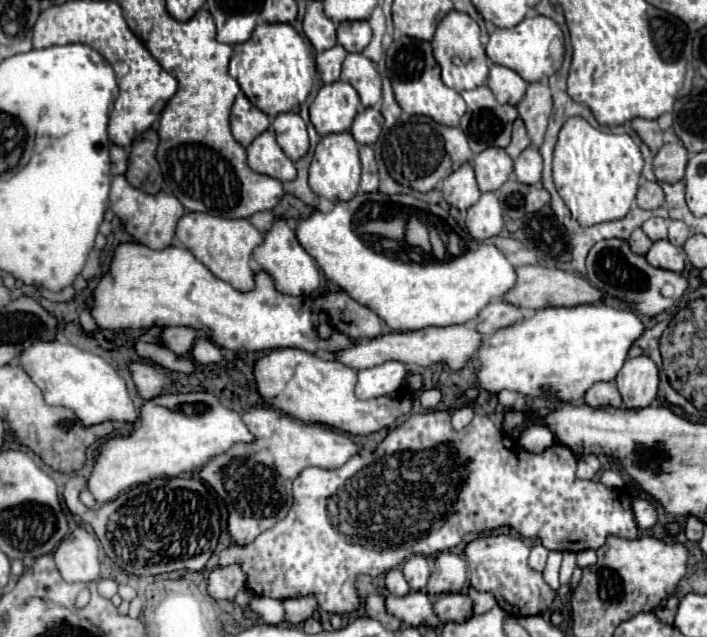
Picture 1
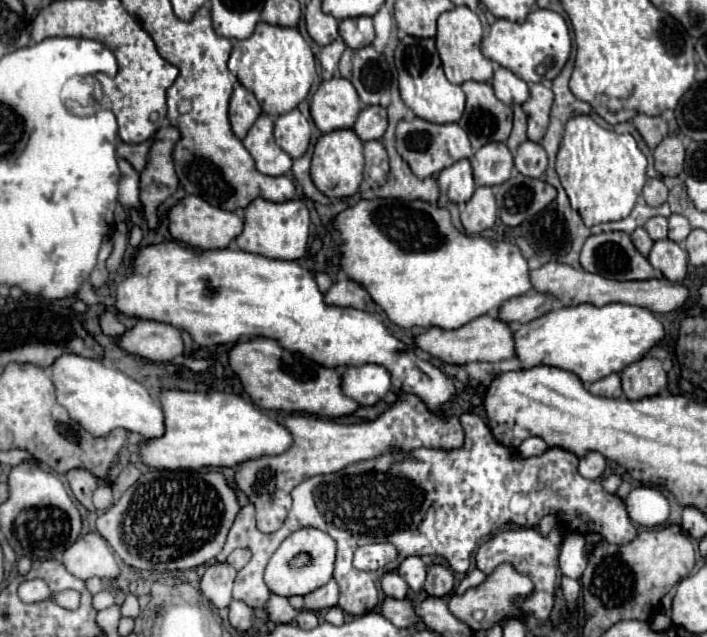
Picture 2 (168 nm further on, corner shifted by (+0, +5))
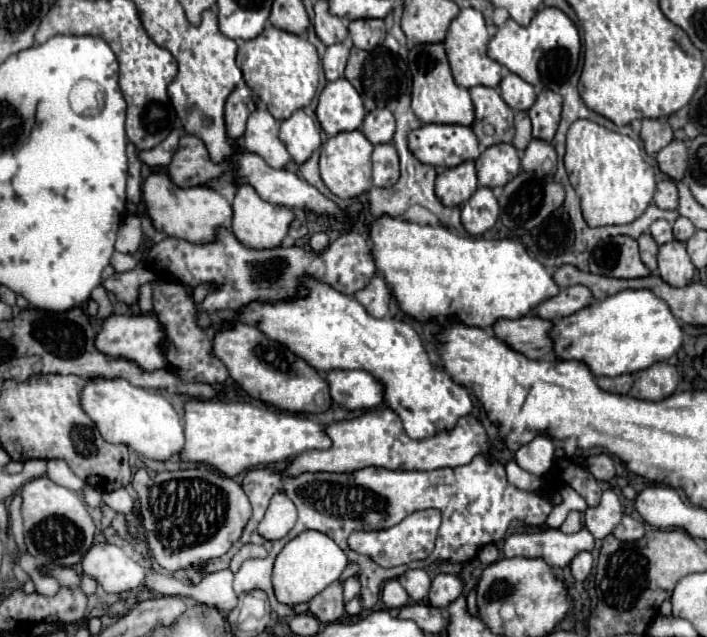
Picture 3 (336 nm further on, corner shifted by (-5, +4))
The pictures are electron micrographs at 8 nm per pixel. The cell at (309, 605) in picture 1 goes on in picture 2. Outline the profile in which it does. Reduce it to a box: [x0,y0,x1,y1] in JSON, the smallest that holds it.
[304,580,338,610]

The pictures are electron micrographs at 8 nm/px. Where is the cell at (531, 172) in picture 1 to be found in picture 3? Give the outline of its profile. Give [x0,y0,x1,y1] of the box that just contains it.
[521,139,555,173]

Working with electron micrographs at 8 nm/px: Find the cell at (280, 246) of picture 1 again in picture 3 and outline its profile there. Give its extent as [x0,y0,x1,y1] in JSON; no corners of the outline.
[231,183,293,249]

